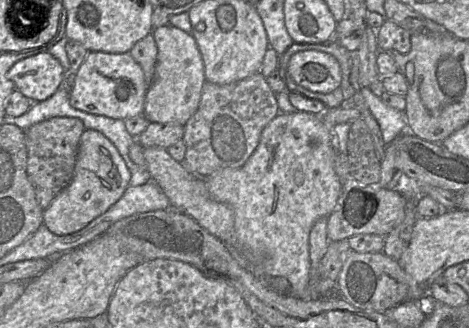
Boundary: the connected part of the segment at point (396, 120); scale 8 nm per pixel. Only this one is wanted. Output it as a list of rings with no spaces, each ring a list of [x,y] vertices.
[[[362,87],[360,92],[365,99],[366,105],[380,126],[383,141],[388,145],[398,135],[407,132],[408,123],[405,111],[399,111],[387,106],[368,87]]]

